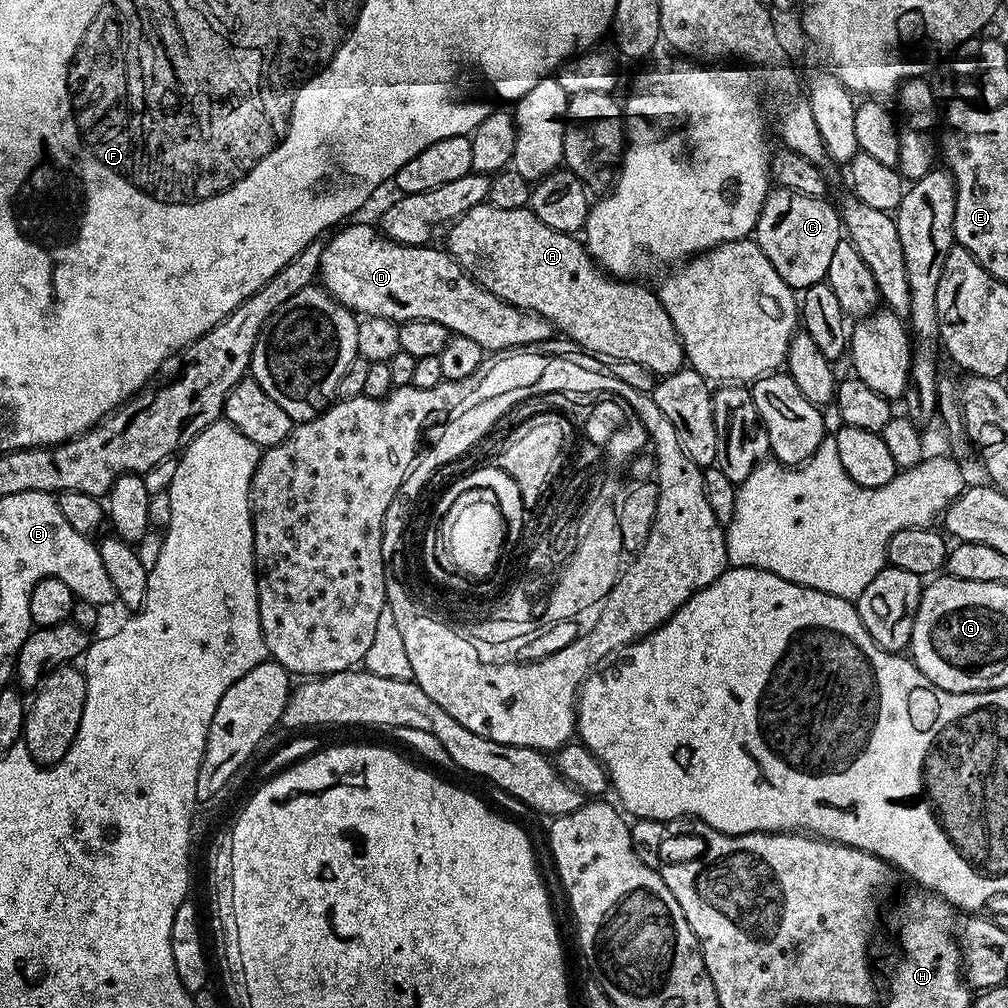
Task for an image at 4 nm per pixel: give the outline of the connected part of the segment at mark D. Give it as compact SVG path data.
M348 222L343 225L338 231L335 231L331 239L327 239L322 254L322 262L320 263L320 274L318 277L319 283L323 288L335 298L340 304L344 304L352 313L359 314L361 317L377 316L378 318L386 318L387 320L395 320L403 322L405 320L429 320L430 322L442 322L442 326L448 329L449 333L457 336L465 336L466 338L474 338L474 342L478 342L478 346L484 348L485 353L494 354L503 353L505 350L516 350L521 346L538 346L542 342L553 339L554 329L552 324L546 318L542 318L536 312L526 312L523 308L516 308L512 304L508 304L502 298L498 298L494 294L490 294L490 290L486 290L480 284L477 284L467 272L461 268L460 263L453 256L449 256L447 251L440 252L433 246L413 246L410 244L395 244L388 239L379 227L368 224L352 224L356 222Z

